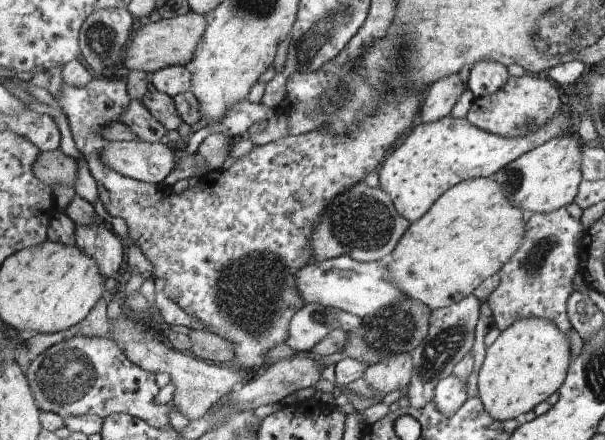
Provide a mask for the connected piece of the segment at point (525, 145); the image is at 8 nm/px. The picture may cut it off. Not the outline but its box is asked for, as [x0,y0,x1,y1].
[378,109,574,223]

